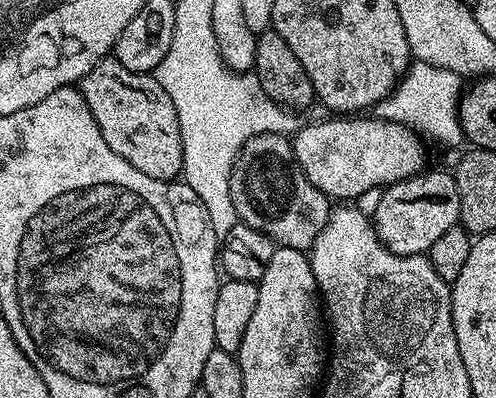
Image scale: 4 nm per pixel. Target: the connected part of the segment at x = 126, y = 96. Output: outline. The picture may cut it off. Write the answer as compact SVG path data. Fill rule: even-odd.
M113 57L102 59L81 81L83 99L105 137L105 145L113 149L133 169L141 169L145 177L175 181L183 174L181 129L177 125L177 109L154 74L133 73Z

